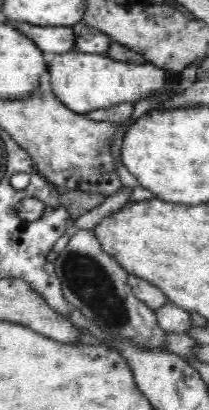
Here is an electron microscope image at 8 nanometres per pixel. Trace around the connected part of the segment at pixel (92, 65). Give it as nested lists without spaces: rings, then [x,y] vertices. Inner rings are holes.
[[[77,50],[65,52],[65,54],[47,55],[46,59],[49,64],[49,72],[47,72],[46,78],[49,79],[49,83],[52,85],[52,91],[67,108],[79,114],[85,115],[87,112],[99,111],[121,103],[141,105],[157,97],[166,84],[165,70],[151,62],[143,64],[126,63],[113,60],[107,55],[82,53]]]

